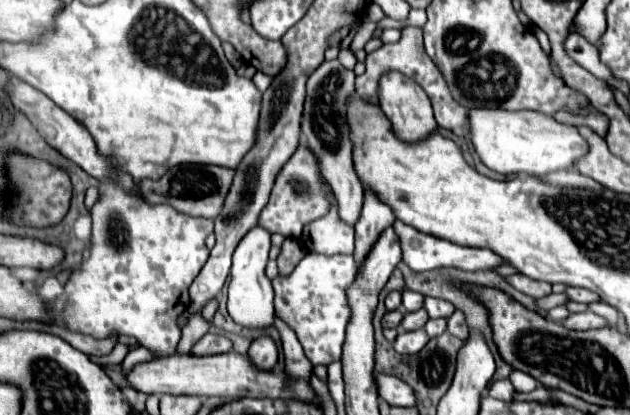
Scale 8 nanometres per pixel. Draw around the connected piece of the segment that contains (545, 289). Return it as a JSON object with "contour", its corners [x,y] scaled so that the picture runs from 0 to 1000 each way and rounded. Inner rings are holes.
{"contour":[[[830,660],[808,665],[805,680],[808,680],[814,694],[821,694],[824,704],[840,708],[840,713],[846,713],[846,718],[862,718],[862,713],[875,708],[875,684],[868,684],[868,680],[856,680],[856,675],[843,675],[843,670],[830,665]]]}

